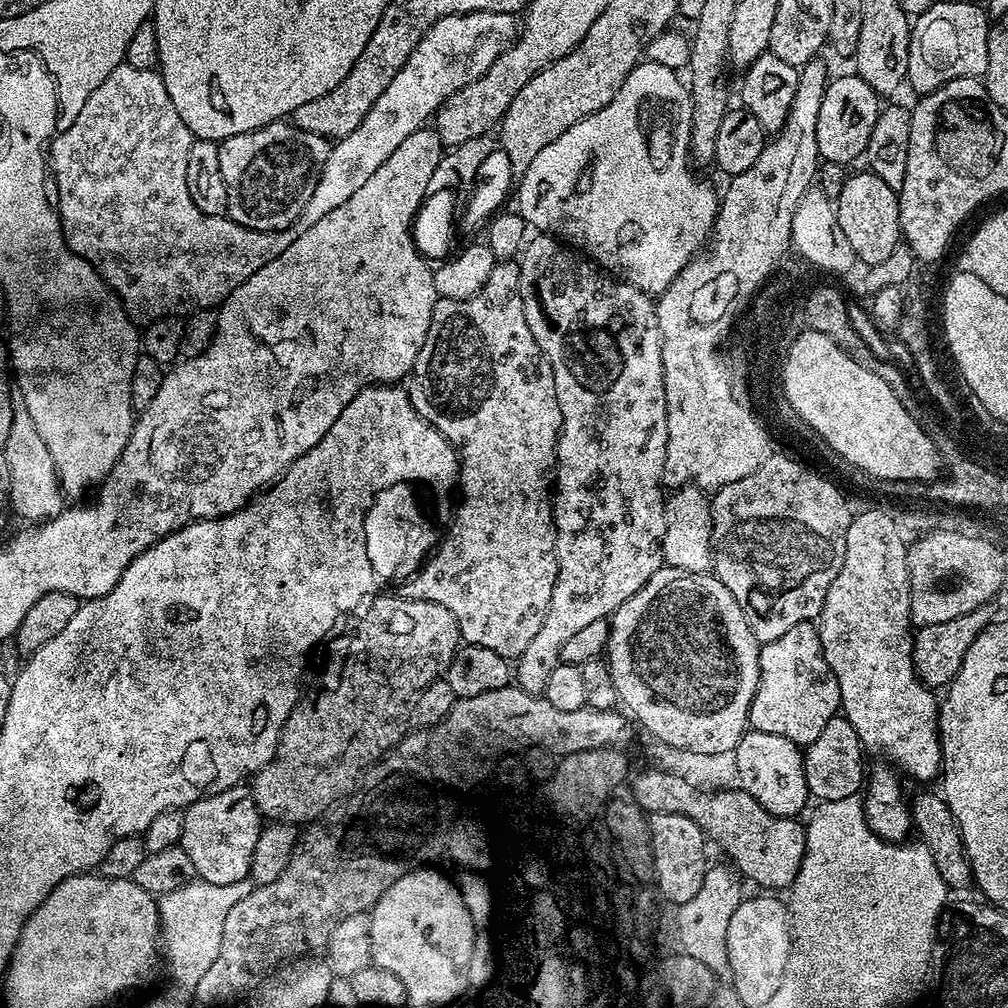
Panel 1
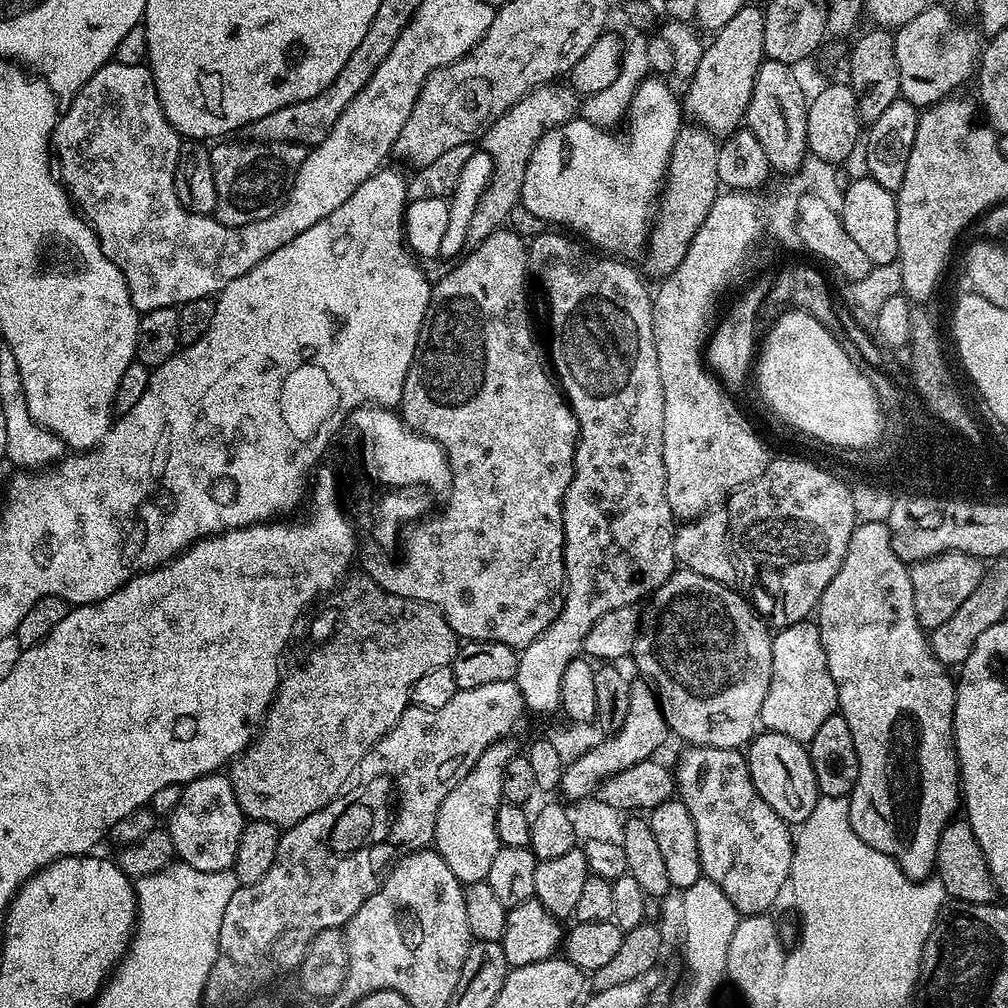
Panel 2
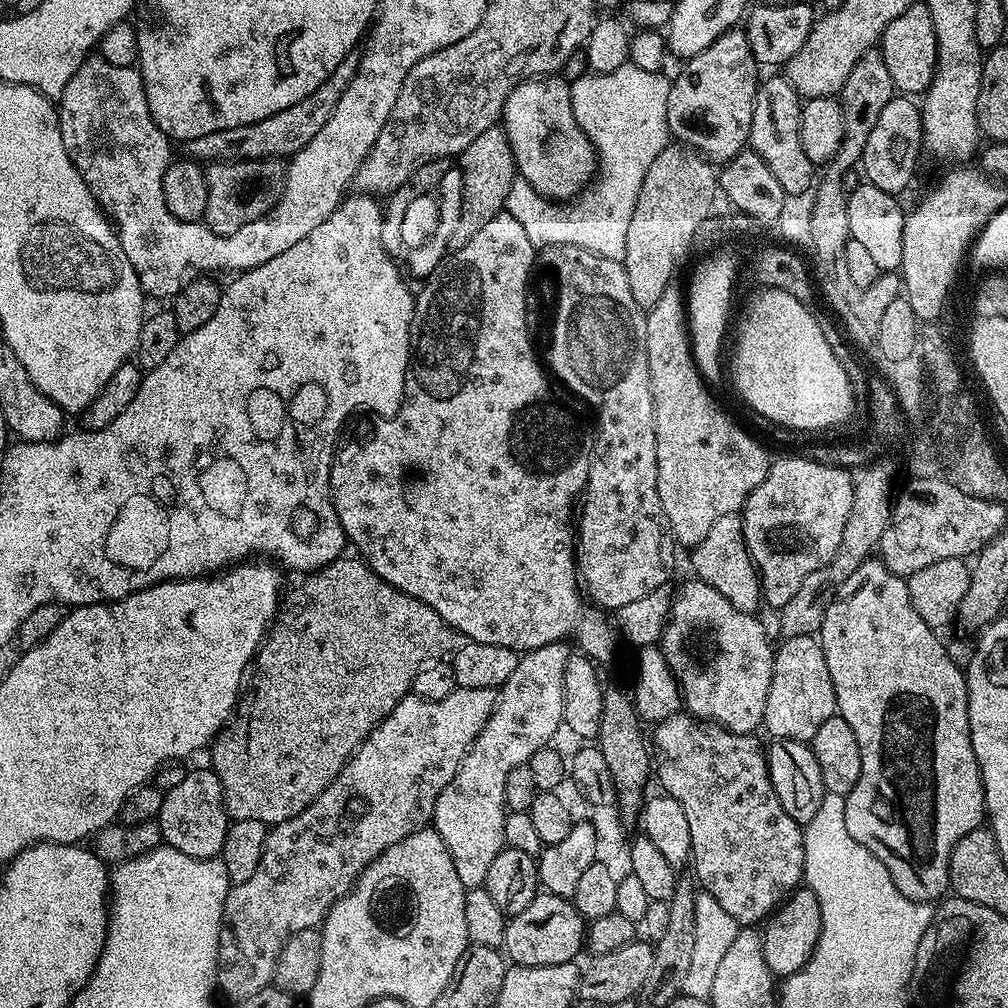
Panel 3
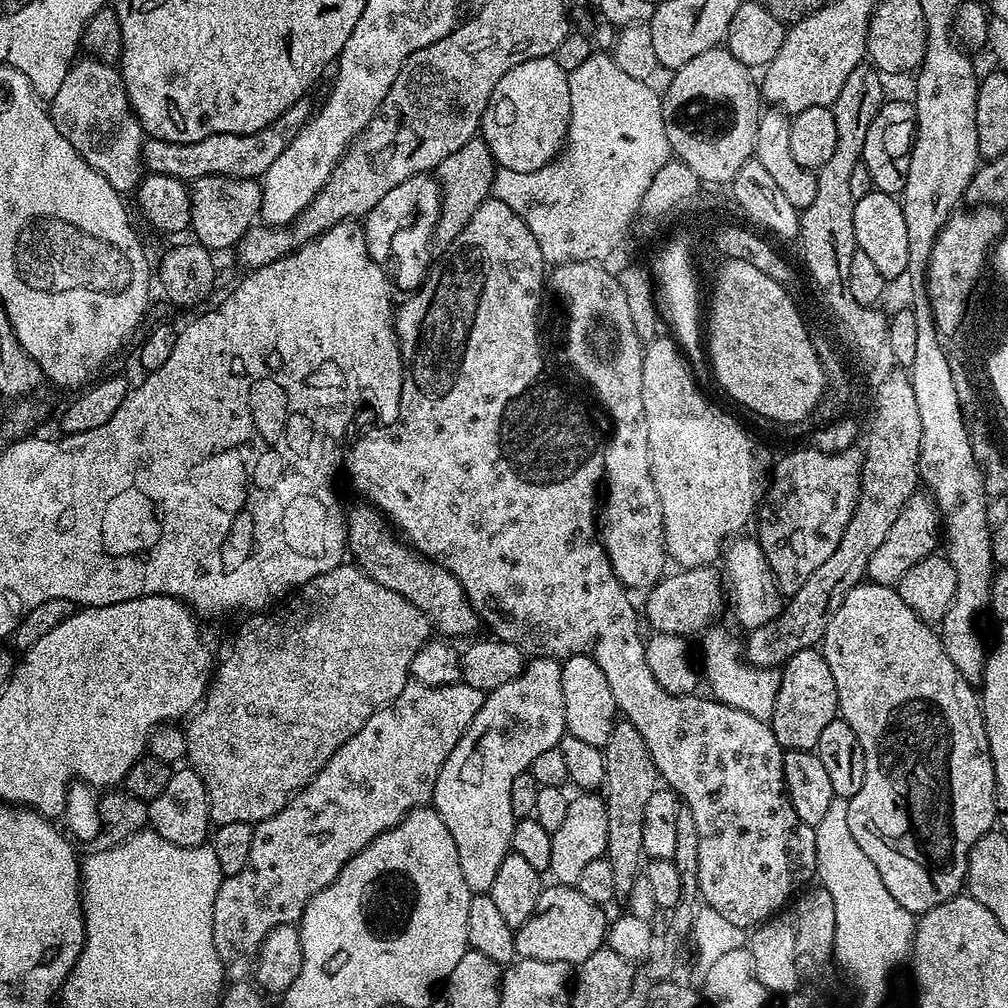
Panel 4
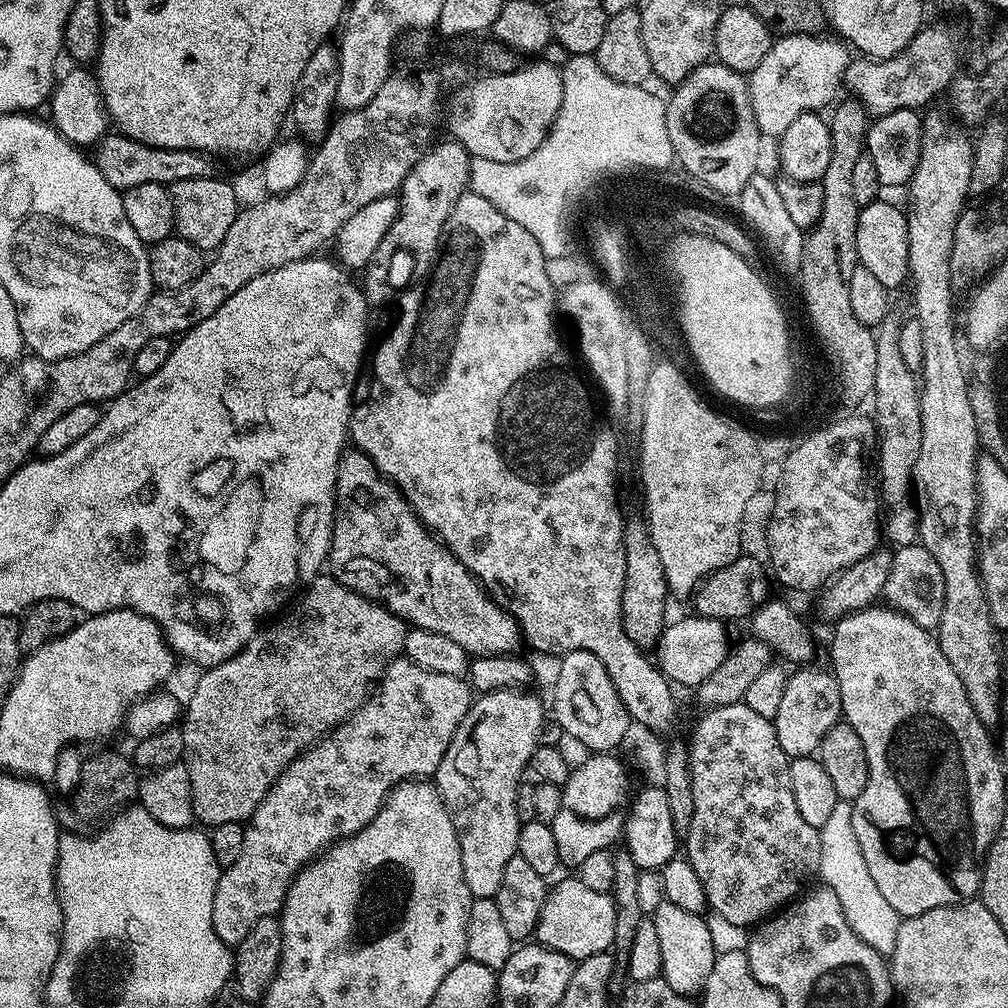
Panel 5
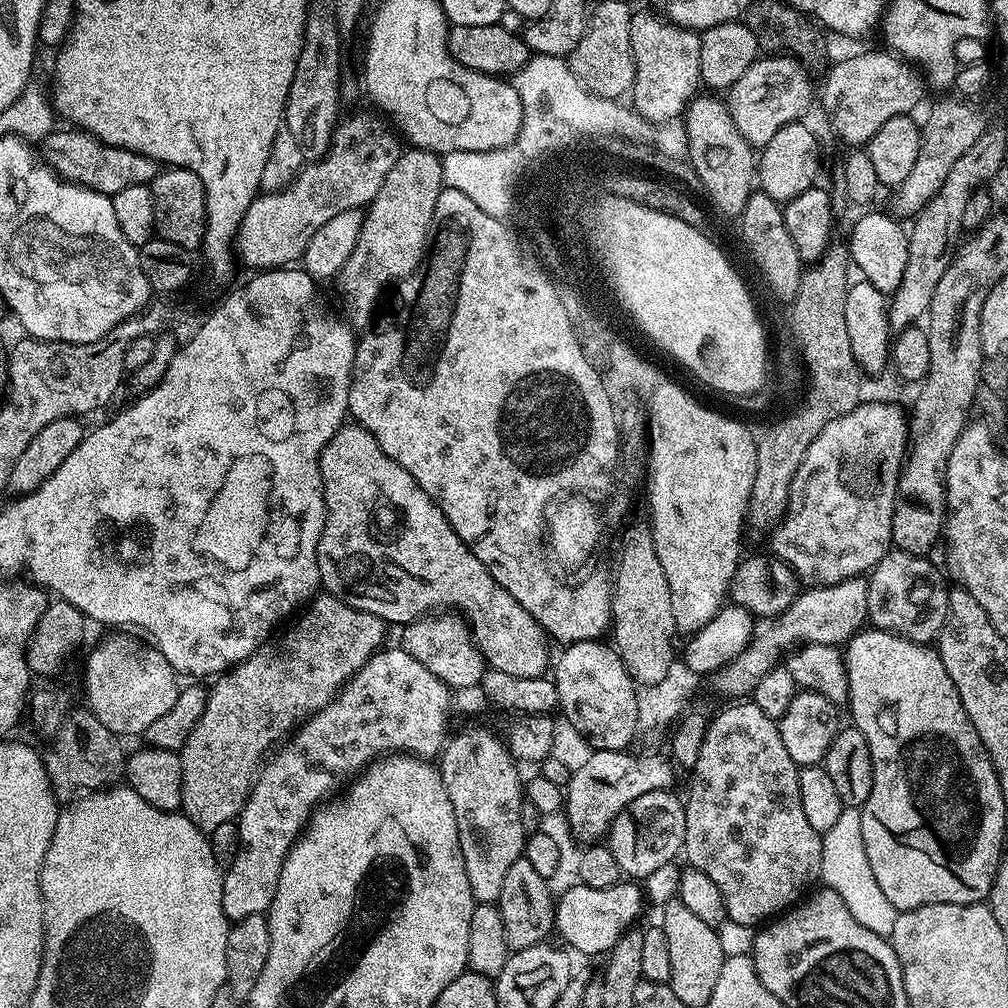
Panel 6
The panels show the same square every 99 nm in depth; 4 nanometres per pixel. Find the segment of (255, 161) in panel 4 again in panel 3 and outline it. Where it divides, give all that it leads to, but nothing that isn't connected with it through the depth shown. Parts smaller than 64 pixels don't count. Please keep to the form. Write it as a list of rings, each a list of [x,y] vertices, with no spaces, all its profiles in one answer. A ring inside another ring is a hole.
[[[355,55],[347,56],[338,62],[338,70],[314,90],[302,102],[294,102],[294,106],[286,106],[286,110],[278,110],[278,114],[270,114],[270,118],[262,118],[262,122],[250,122],[246,126],[230,126],[230,130],[214,130],[214,134],[202,134],[202,138],[187,141],[187,155],[197,162],[238,162],[239,160],[274,160],[291,158],[298,150],[330,122],[330,114],[334,114],[334,106],[338,106],[338,98],[346,94],[350,82],[356,73],[358,63]]]

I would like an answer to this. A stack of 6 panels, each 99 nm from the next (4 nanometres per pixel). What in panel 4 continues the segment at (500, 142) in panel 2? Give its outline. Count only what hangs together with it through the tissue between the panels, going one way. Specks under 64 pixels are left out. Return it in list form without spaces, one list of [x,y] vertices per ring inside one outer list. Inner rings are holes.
[[[473,138],[462,146],[450,158],[446,158],[439,166],[438,181],[443,188],[441,198],[441,216],[435,228],[435,239],[437,241],[451,242],[454,237],[462,232],[462,226],[474,216],[474,210],[482,206],[484,200],[493,195],[493,184],[498,165],[488,149],[488,143],[483,138]]]

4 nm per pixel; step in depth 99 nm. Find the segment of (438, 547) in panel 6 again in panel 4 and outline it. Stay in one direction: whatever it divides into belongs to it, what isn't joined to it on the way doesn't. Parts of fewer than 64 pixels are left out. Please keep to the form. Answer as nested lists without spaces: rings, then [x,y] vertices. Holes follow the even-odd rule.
[[[367,502],[346,512],[346,548],[356,567],[382,586],[402,594],[418,610],[422,610],[441,637],[471,637],[475,628],[481,627],[479,616],[466,598],[464,588],[441,564],[435,564],[427,556],[420,555],[411,544],[405,542],[390,527],[387,520]]]

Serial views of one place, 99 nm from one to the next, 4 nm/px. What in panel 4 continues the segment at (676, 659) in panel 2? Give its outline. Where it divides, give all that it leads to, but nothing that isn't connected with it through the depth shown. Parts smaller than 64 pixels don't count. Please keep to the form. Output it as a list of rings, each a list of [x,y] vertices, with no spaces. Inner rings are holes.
[[[713,626],[703,633],[704,639],[704,672],[702,668],[702,676],[708,679],[707,691],[710,693],[711,699],[720,700],[726,706],[734,706],[734,710],[744,710],[746,714],[754,714],[754,718],[759,720],[771,721],[774,714],[774,702],[778,702],[778,686],[780,685],[779,667],[775,668],[757,668],[749,664],[742,655],[742,644],[738,639],[735,640],[726,629],[721,626]]]

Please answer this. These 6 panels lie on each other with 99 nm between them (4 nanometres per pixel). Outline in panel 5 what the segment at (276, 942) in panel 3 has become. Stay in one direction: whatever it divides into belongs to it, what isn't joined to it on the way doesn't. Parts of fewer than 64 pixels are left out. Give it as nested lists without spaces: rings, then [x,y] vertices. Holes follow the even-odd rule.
[[[407,658],[393,660],[375,685],[374,691],[365,700],[364,705],[347,720],[342,721],[337,728],[333,728],[328,735],[323,736],[321,740],[317,740],[311,748],[306,749],[297,760],[292,762],[287,770],[274,782],[274,786],[270,786],[270,790],[262,798],[262,802],[254,810],[254,814],[244,824],[242,854],[238,858],[238,862],[234,862],[229,868],[221,871],[216,893],[214,894],[212,921],[214,922],[214,934],[218,934],[220,941],[229,946],[238,945],[242,942],[242,938],[246,938],[246,934],[250,934],[250,930],[254,930],[254,922],[258,922],[267,916],[276,916],[280,909],[283,908],[286,894],[301,868],[305,864],[313,863],[321,853],[331,848],[336,841],[344,840],[348,836],[353,836],[358,830],[362,830],[378,814],[378,810],[384,804],[384,799],[397,784],[401,784],[403,780],[435,777],[436,768],[442,762],[442,754],[446,754],[446,746],[450,746],[450,738],[454,738],[454,730],[458,730],[462,718],[466,718],[473,699],[474,692],[467,679],[451,676],[450,674],[434,674]]]

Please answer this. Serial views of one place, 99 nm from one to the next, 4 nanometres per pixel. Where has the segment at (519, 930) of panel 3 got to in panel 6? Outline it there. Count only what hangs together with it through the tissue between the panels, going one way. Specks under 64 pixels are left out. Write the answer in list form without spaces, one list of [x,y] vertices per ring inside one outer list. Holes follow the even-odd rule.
[[[579,882],[573,884],[573,888],[566,889],[561,896],[559,893],[555,901],[555,931],[558,936],[560,932],[561,938],[565,940],[563,943],[573,953],[603,957],[612,949],[614,942],[618,942],[620,935],[639,921],[636,919],[640,916],[640,907],[645,907],[646,904],[641,885],[636,882],[621,882],[614,886],[595,888]]]

